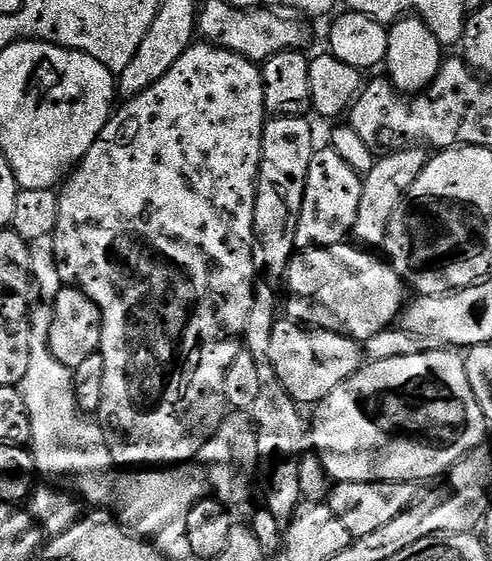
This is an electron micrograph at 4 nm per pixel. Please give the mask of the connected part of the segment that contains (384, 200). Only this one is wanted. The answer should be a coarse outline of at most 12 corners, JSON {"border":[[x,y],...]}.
{"border":[[414,146],[374,159],[351,233],[377,250],[430,153]]}

